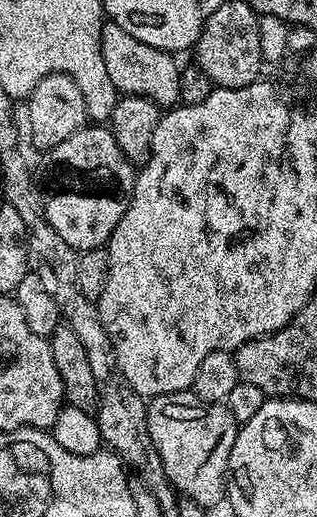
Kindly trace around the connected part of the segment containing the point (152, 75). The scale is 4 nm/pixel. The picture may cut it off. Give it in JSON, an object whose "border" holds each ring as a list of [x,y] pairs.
{"border":[[[112,21],[102,22],[101,52],[103,65],[107,65],[107,74],[111,76],[111,85],[115,85],[121,95],[141,95],[162,109],[172,108],[180,100],[181,67],[170,52],[143,45],[139,37],[131,37],[127,29],[119,29],[119,25]]]}

